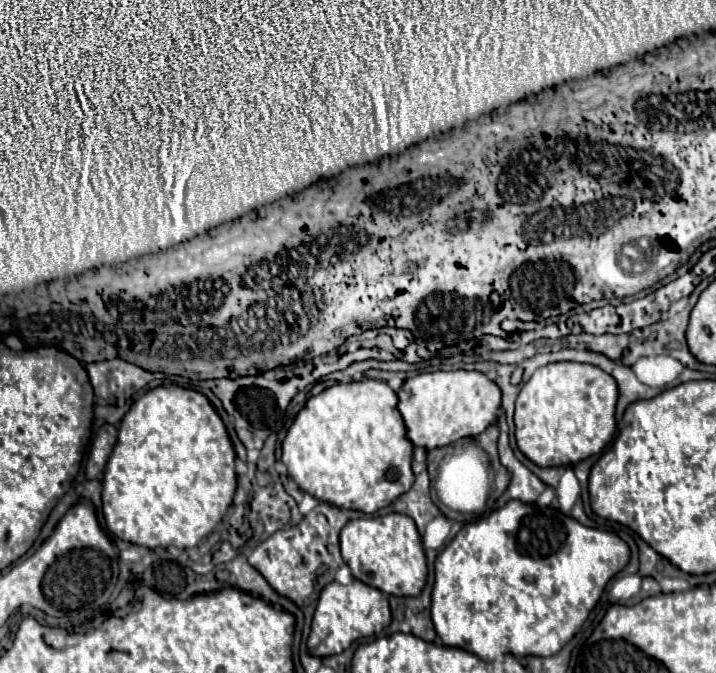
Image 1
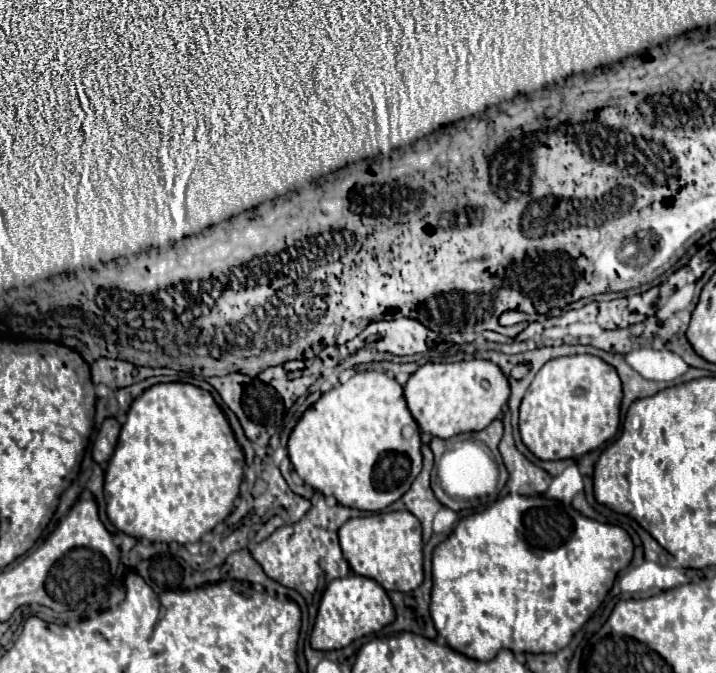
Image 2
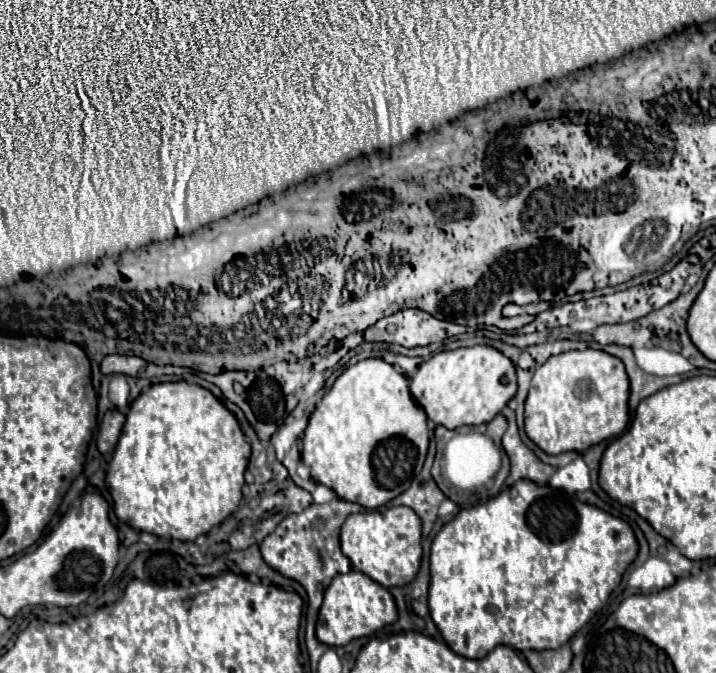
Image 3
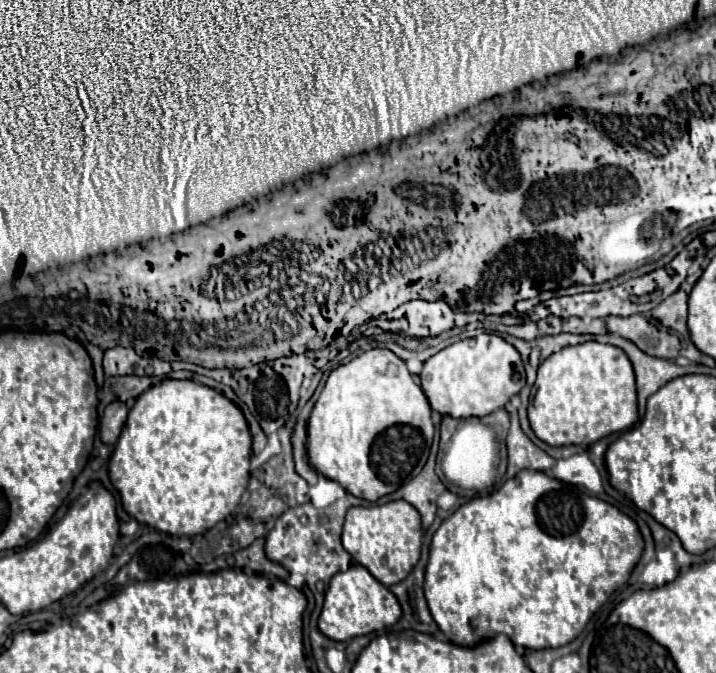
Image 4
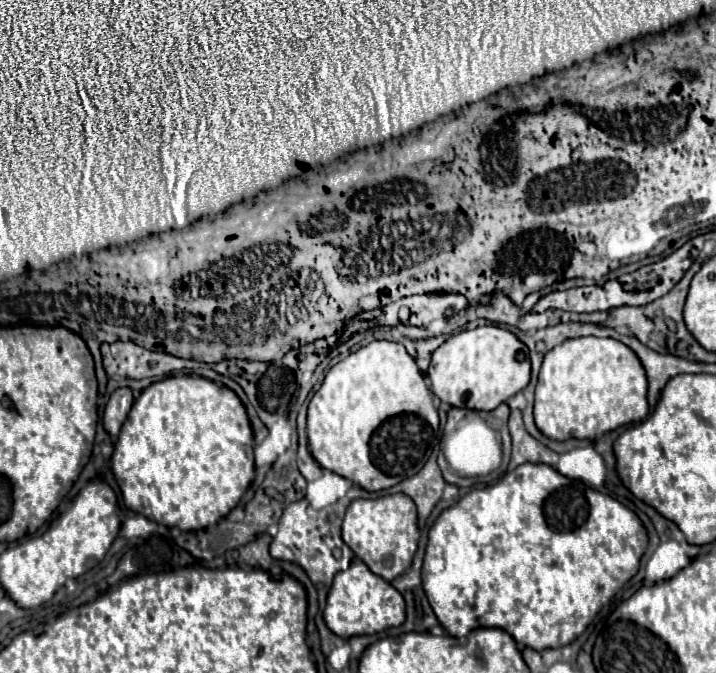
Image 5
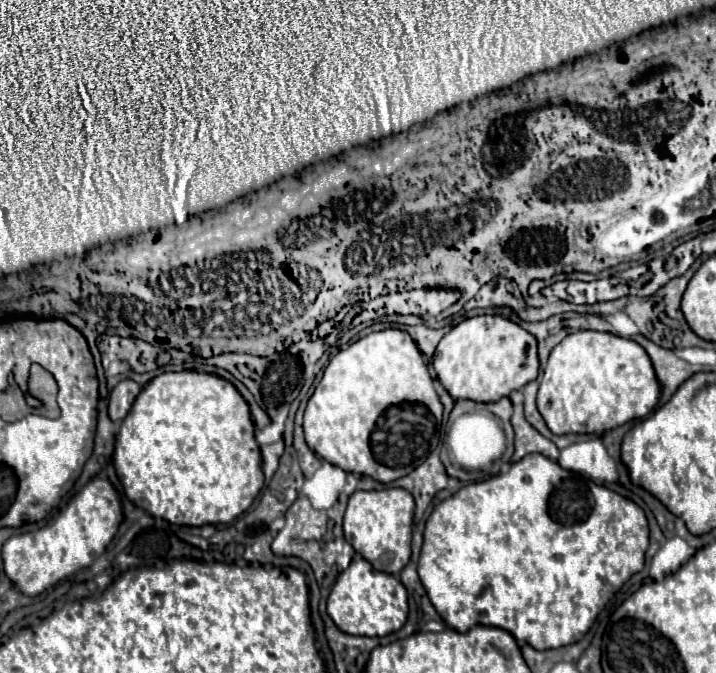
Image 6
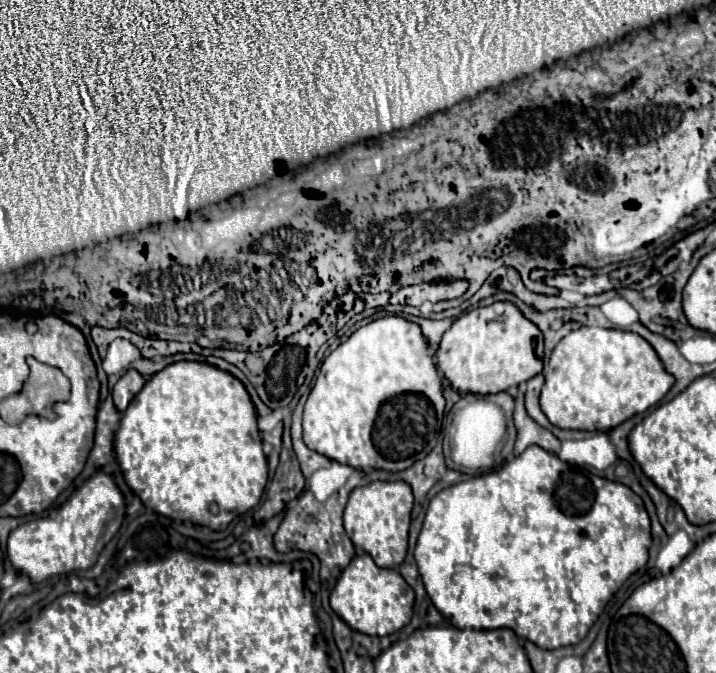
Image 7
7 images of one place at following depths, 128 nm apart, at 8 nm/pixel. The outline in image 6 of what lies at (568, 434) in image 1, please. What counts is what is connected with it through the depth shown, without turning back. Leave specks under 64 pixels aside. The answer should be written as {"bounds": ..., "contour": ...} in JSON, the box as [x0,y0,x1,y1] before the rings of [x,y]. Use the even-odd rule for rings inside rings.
{"bounds":[538,330,660,436],"contour":[[[580,330],[566,336],[552,352],[538,390],[538,410],[548,428],[562,436],[570,432],[602,432],[626,424],[632,418],[644,418],[660,398],[660,384],[656,380],[652,362],[644,348],[634,340],[626,340],[608,332]]]}

